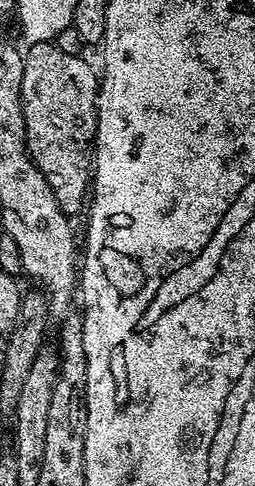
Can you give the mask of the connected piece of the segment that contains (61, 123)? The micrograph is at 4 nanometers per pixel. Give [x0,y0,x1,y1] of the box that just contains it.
[20,42,98,217]

